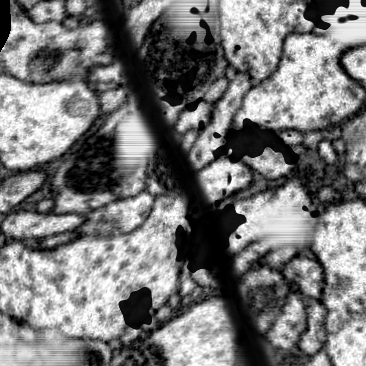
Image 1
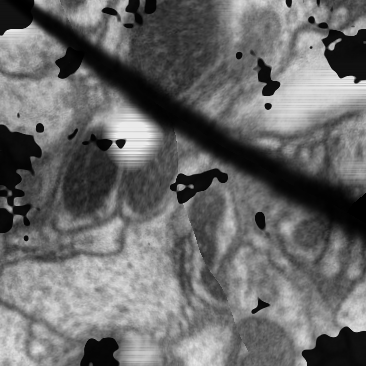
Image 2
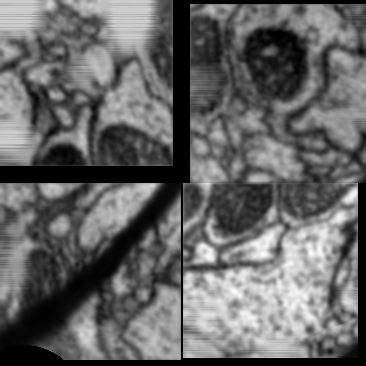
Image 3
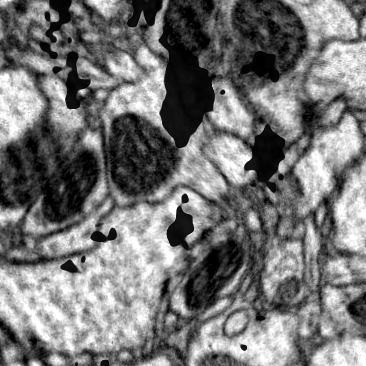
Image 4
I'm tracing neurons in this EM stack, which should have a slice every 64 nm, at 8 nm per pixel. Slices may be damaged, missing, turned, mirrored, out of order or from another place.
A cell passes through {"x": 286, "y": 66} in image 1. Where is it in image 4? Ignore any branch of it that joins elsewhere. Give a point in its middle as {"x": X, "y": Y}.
{"x": 359, "y": 70}

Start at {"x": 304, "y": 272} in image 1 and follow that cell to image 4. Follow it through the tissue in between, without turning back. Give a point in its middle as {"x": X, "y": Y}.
{"x": 343, "y": 269}

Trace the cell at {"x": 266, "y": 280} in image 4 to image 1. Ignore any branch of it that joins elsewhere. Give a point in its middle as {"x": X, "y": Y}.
{"x": 261, "y": 292}

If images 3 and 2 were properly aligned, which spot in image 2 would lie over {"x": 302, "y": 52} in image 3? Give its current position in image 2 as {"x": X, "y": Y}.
{"x": 281, "y": 32}

